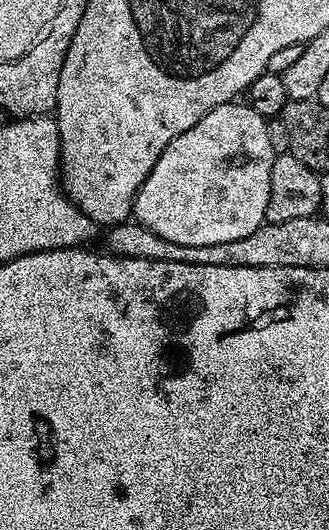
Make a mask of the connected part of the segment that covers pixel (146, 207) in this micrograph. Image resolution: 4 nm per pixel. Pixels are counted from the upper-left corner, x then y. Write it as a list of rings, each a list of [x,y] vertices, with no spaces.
[[[231,102],[224,106],[216,106],[216,110],[204,114],[204,118],[200,118],[200,122],[196,122],[196,126],[192,126],[192,130],[184,130],[184,134],[180,134],[180,138],[168,142],[164,154],[160,154],[156,166],[152,166],[152,174],[148,174],[148,178],[144,180],[144,186],[140,186],[140,190],[136,194],[133,219],[137,223],[143,224],[148,230],[160,234],[160,238],[168,238],[168,242],[176,242],[180,246],[216,246],[220,242],[236,242],[236,238],[248,238],[248,234],[252,234],[252,230],[267,223],[266,211],[272,182],[272,162],[275,158],[272,144],[269,142],[267,121],[267,117],[256,114],[256,110],[252,110],[249,103],[246,102]]]

